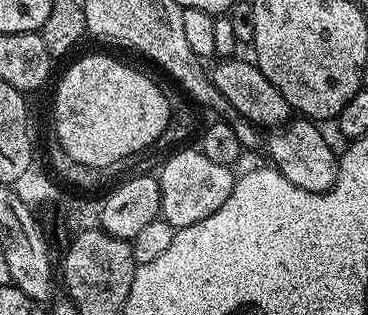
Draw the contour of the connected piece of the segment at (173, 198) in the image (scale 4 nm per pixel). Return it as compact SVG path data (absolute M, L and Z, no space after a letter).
M180 148L169 153L172 155L165 160L164 167L158 171L160 217L176 230L186 228L190 224L198 224L198 220L206 220L206 216L212 216L214 212L218 212L218 208L230 196L237 180L233 167L209 160L198 148L184 149L188 148Z

